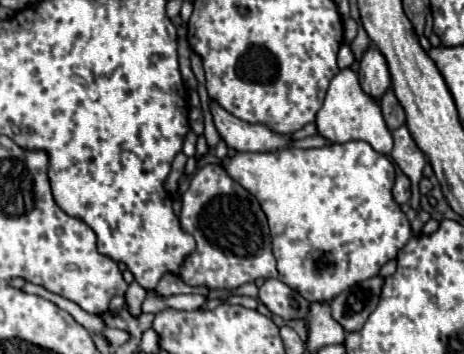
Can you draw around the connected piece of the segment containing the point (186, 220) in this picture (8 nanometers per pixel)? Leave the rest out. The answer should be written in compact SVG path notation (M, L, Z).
M207 164L197 170L189 190L181 198L181 228L197 242L195 250L181 264L181 278L189 286L205 286L209 290L239 288L259 278L277 278L277 266L271 252L271 236L267 218L241 184L231 180L219 164Z

